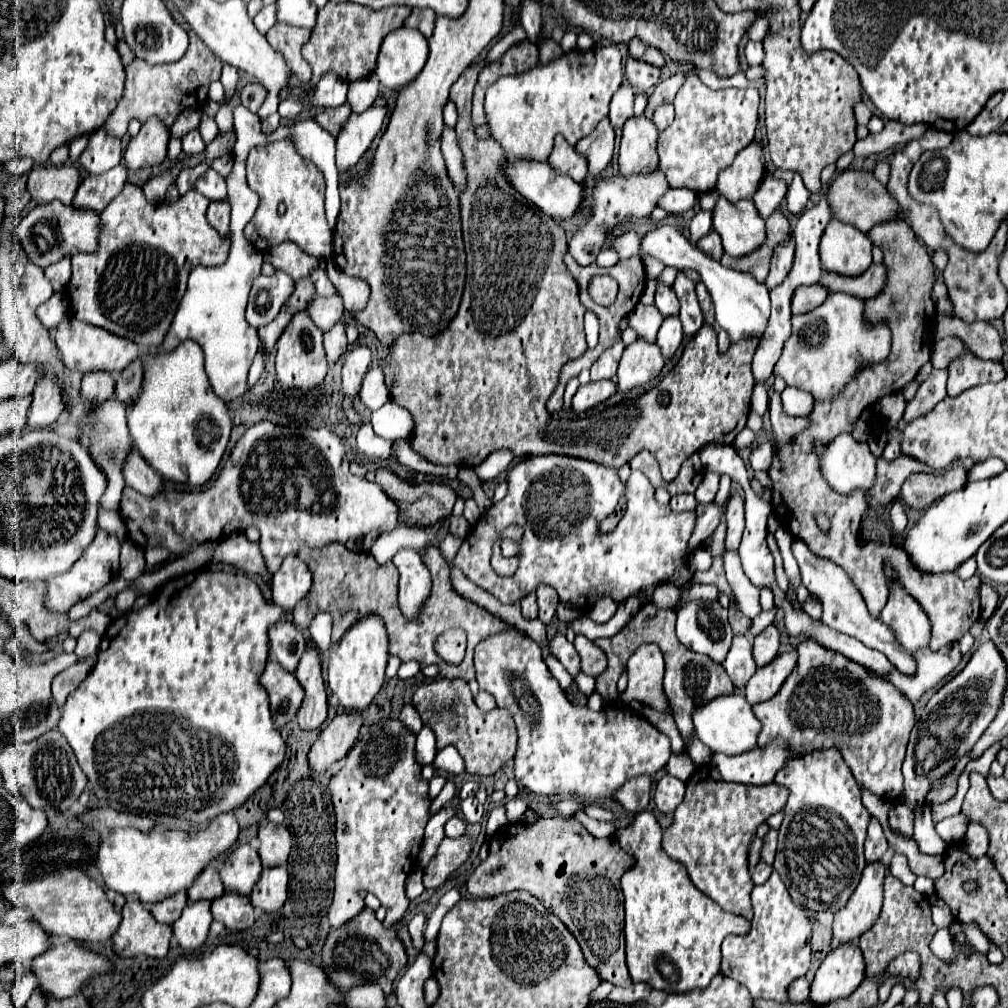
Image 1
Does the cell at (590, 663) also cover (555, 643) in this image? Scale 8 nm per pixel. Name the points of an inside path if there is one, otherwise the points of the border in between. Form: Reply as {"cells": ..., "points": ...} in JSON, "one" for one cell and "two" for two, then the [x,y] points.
{"cells":"two","points":[[573,642],[574,647],[576,648],[578,655],[580,656],[581,670]]}

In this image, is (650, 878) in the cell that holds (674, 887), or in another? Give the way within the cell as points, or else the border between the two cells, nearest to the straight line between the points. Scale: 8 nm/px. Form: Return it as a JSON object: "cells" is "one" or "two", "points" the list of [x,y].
{"cells":"one","points":[[657,884]]}

